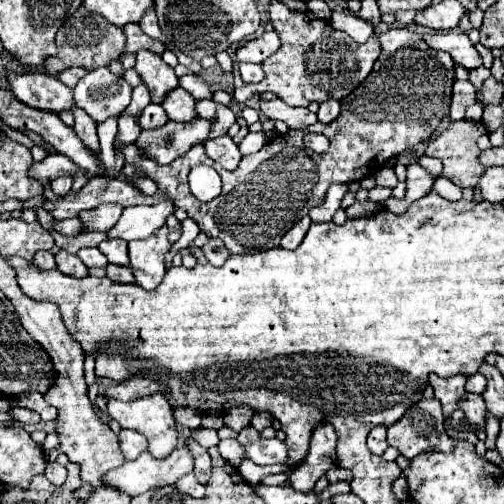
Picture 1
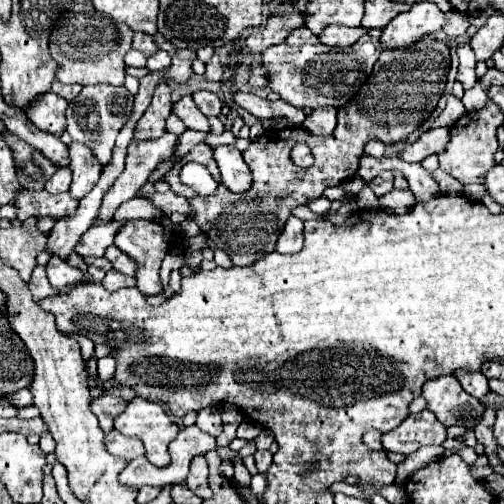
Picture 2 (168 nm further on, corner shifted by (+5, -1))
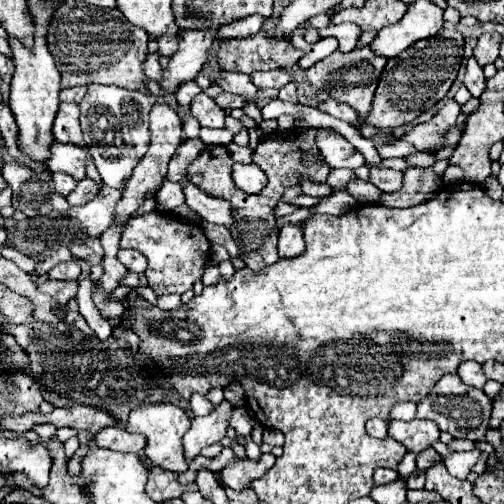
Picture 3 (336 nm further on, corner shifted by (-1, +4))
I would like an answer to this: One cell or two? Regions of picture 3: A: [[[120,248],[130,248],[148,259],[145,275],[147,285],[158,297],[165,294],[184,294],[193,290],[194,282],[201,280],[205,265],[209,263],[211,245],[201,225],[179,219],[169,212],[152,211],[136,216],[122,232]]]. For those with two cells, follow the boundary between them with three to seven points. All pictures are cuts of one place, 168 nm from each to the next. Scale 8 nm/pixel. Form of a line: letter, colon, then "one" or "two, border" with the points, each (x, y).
A: one

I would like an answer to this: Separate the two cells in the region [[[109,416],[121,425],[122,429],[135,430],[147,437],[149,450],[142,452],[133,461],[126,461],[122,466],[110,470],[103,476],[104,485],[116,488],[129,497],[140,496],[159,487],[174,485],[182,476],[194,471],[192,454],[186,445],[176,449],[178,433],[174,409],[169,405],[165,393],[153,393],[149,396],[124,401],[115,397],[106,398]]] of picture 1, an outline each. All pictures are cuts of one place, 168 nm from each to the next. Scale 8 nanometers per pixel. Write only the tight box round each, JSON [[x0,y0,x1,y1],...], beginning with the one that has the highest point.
[[106,393,177,458],[102,445,194,497]]

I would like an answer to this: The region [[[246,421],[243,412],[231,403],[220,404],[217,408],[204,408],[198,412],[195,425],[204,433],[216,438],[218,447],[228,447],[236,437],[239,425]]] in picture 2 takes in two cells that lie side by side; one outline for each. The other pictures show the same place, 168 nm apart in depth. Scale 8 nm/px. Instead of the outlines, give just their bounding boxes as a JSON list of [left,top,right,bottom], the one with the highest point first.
[[216,403,246,447],[195,408,223,438]]

